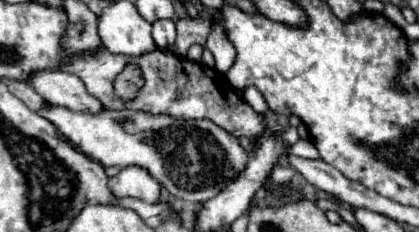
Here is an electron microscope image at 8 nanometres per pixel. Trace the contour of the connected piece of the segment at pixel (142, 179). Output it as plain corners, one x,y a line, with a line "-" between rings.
128,166
118,176
110,178
108,190
114,200
132,198
146,204
154,204
160,198
160,184
156,184
156,180
152,180
152,176
144,172
144,168
136,166

